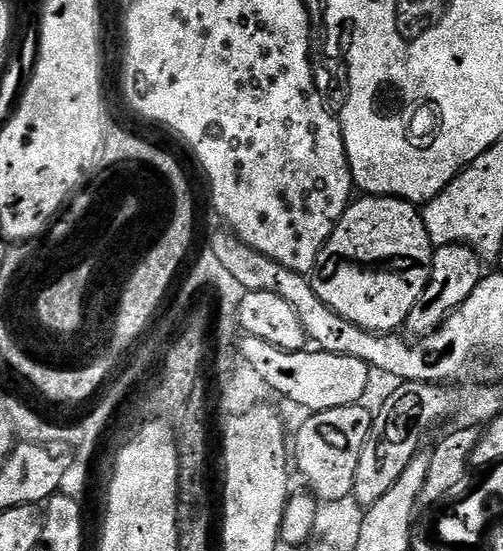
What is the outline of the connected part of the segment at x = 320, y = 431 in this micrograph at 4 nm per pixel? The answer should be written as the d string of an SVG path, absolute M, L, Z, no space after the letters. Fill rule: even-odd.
M361 403L340 406L336 410L315 412L305 417L307 420L292 436L292 460L296 472L306 479L311 493L319 501L336 502L351 495L354 490L356 470L360 466L360 454L370 437L370 427L374 416Z

